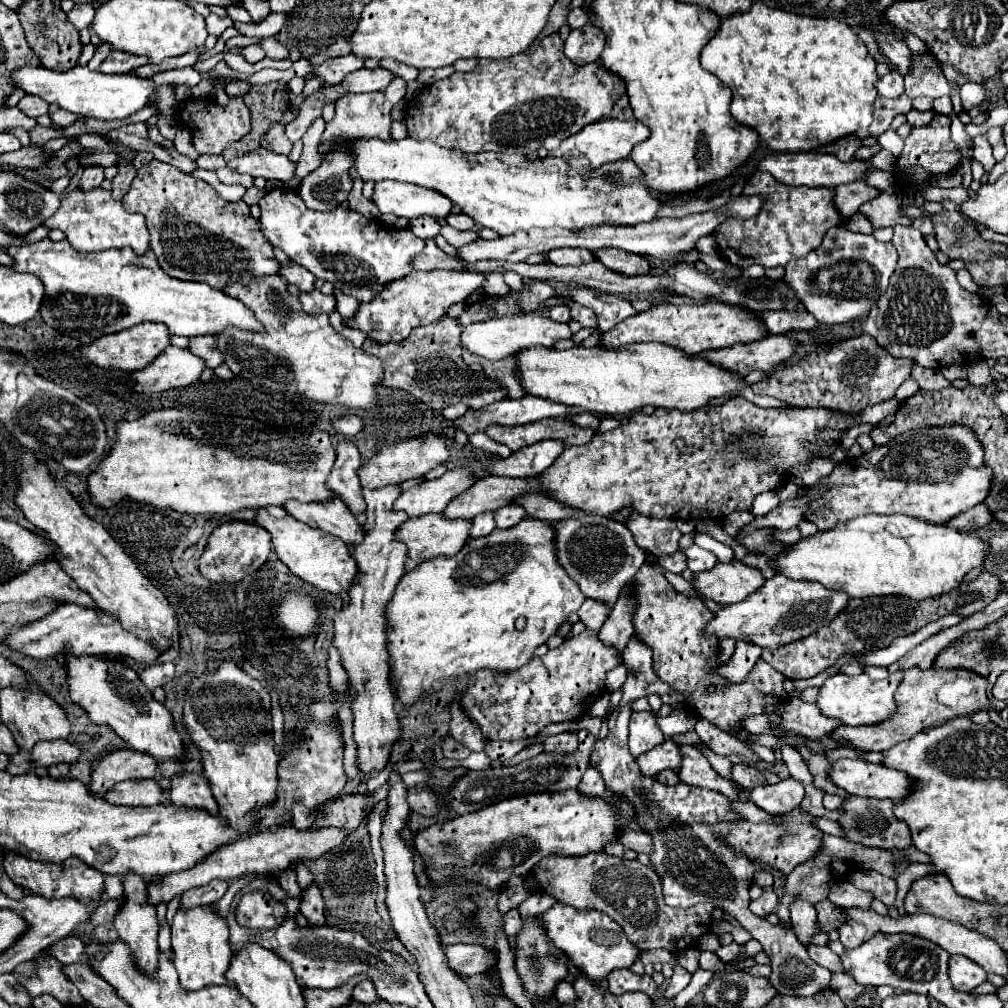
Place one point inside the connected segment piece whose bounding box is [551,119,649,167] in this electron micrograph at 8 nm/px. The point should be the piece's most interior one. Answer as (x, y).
(609, 140)

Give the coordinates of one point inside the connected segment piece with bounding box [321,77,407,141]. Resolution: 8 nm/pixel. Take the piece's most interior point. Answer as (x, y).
(366, 115)

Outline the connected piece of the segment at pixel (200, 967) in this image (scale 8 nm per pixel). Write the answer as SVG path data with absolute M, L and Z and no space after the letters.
M209 905L175 913L175 919L171 925L171 947L175 953L173 963L177 967L179 983L183 989L195 991L207 985L227 983L223 975L223 971L227 971L231 961L231 947L227 937L229 937L227 921L215 915Z

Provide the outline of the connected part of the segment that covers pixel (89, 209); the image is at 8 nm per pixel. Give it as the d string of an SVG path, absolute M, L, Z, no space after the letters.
M77 187L61 199L59 209L51 219L43 223L47 229L61 229L69 243L79 251L101 251L109 247L133 247L137 255L143 255L149 247L149 233L145 227L145 217L139 213L129 213L121 207L119 201L111 197L111 191L103 187L95 187L91 191L83 191Z

